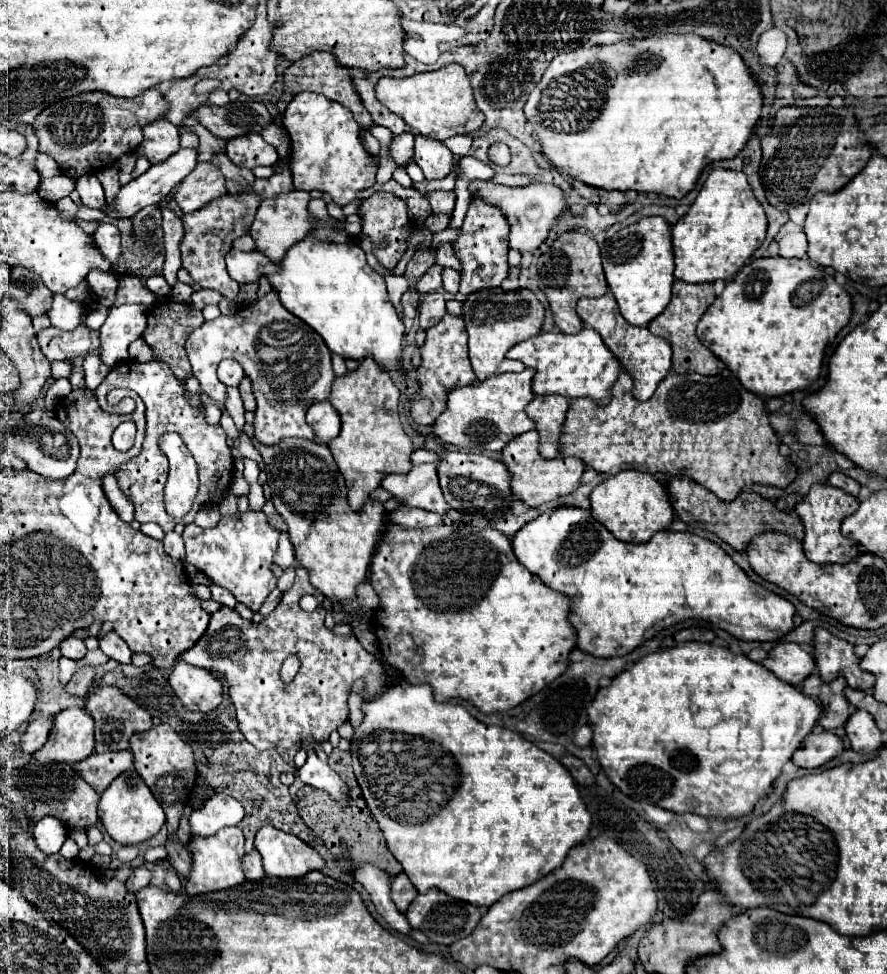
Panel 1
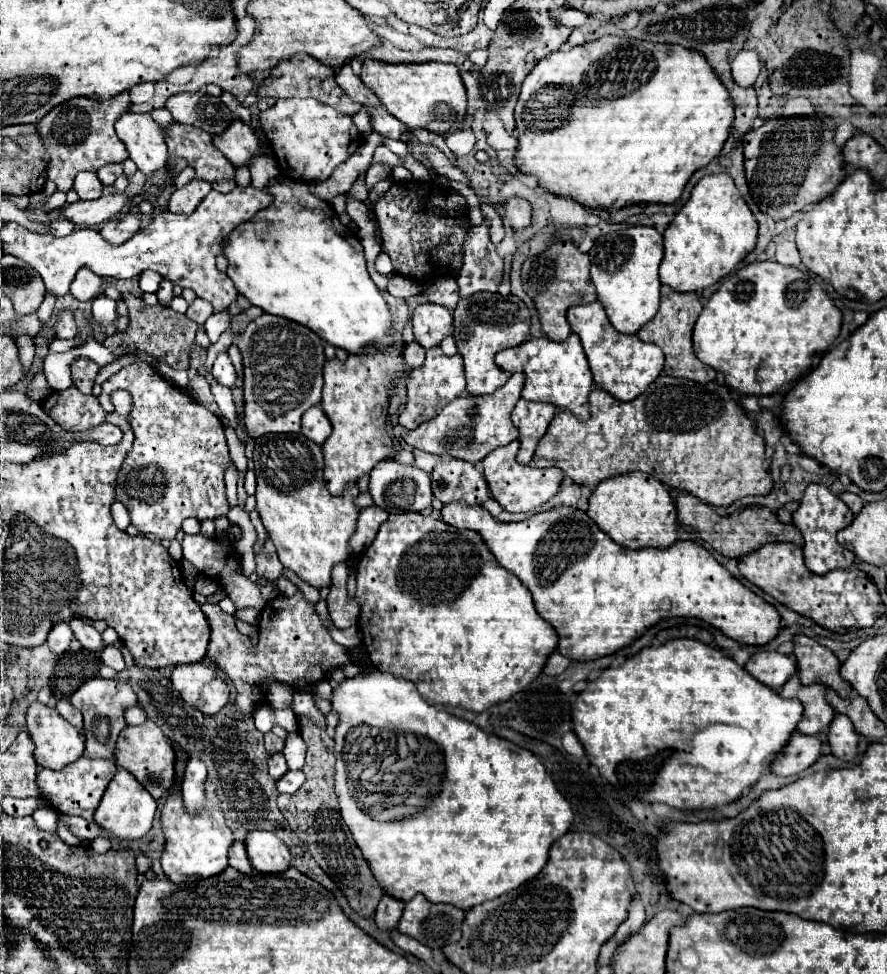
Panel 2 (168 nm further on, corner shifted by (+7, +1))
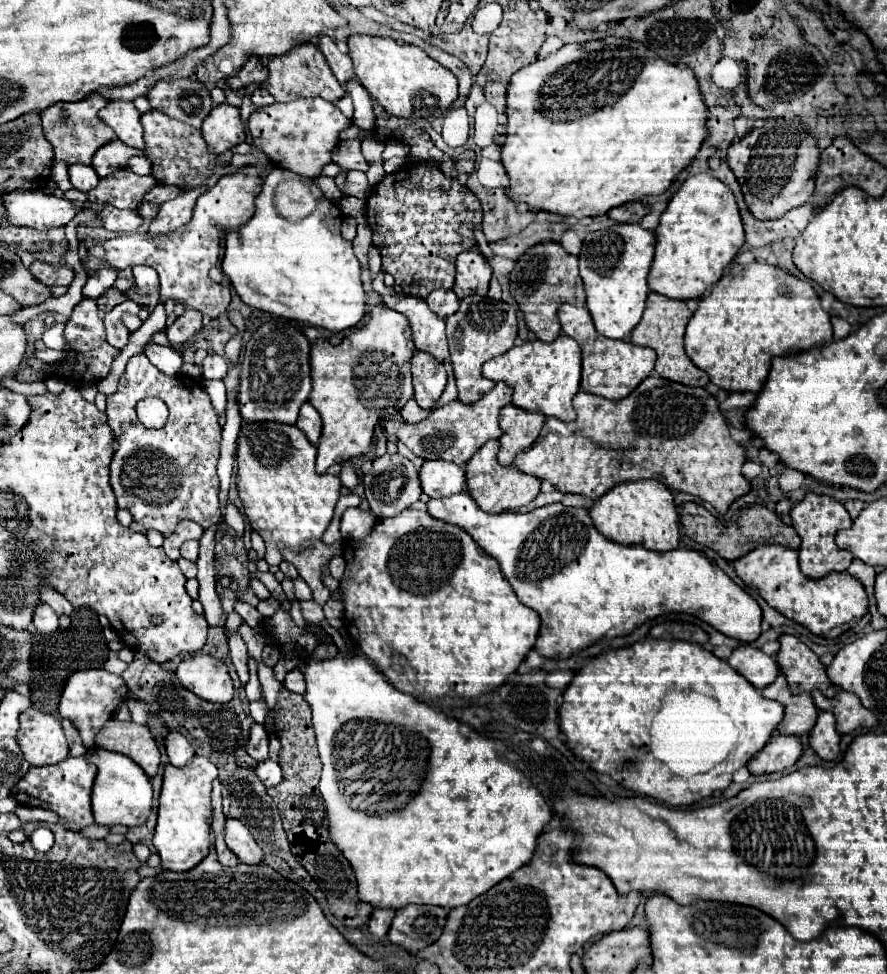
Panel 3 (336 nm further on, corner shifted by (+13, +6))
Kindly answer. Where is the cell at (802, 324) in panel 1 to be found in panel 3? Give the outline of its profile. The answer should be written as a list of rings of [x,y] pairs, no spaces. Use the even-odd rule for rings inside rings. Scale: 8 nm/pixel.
[[[750,262],[732,264],[712,292],[700,300],[698,310],[686,326],[684,348],[688,358],[704,370],[710,376],[710,382],[718,388],[728,392],[760,392],[768,376],[768,364],[774,356],[796,354],[832,340],[830,316],[822,310],[820,298],[808,280],[798,280],[786,270],[764,262]]]

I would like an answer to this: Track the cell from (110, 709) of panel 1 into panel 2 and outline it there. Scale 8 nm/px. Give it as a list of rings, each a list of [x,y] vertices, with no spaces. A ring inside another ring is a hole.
[[[94,677],[94,679],[86,681],[84,685],[80,685],[80,689],[76,689],[76,693],[72,693],[70,701],[84,715],[84,737],[86,737],[84,753],[88,757],[104,757],[104,759],[114,757],[116,739],[118,739],[120,731],[126,727],[124,711],[128,707],[138,705],[138,699],[136,699],[136,693],[132,691],[132,687],[124,681]]]

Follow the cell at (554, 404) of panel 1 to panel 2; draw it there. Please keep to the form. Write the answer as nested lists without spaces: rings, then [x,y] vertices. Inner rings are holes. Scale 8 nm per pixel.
[[[520,399],[512,411],[512,421],[520,429],[520,463],[530,463],[534,457],[534,449],[542,435],[546,433],[552,417],[556,415],[556,407],[552,403],[532,403]]]

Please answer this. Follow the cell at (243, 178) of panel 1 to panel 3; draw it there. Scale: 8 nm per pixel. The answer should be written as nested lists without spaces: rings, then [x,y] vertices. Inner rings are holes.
[[[150,110],[142,114],[140,122],[144,126],[144,140],[146,140],[144,156],[152,160],[152,176],[160,184],[174,184],[178,188],[192,190],[202,186],[212,172],[220,170],[220,164],[216,162],[218,156],[208,152],[200,130],[194,130],[188,124],[174,120],[160,110]]]

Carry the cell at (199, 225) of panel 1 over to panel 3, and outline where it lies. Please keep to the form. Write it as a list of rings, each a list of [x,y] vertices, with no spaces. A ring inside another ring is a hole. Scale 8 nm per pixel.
[[[244,166],[234,174],[222,176],[214,188],[198,198],[192,220],[186,226],[178,228],[178,232],[170,232],[170,236],[150,236],[148,232],[134,232],[102,242],[102,246],[106,248],[106,264],[116,270],[138,264],[150,266],[158,272],[160,278],[160,302],[182,302],[186,308],[194,308],[202,314],[218,318],[228,310],[230,304],[230,290],[212,282],[208,276],[208,270],[216,266],[220,258],[220,232],[224,228],[240,228],[252,218],[254,200],[262,192],[262,184],[264,176],[260,176],[254,166]]]

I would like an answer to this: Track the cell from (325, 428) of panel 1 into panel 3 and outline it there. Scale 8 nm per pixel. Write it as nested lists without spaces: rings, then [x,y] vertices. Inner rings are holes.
[[[304,404],[300,408],[300,416],[298,416],[298,422],[296,426],[306,434],[306,438],[316,444],[320,440],[320,432],[322,432],[322,420],[320,420],[320,414],[312,408],[312,404]]]

